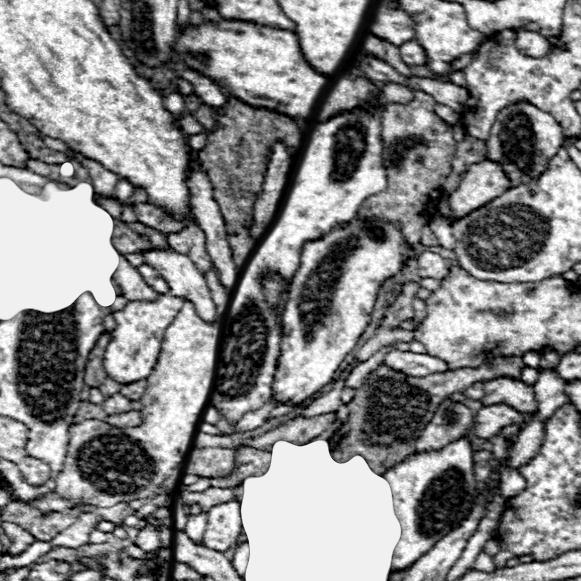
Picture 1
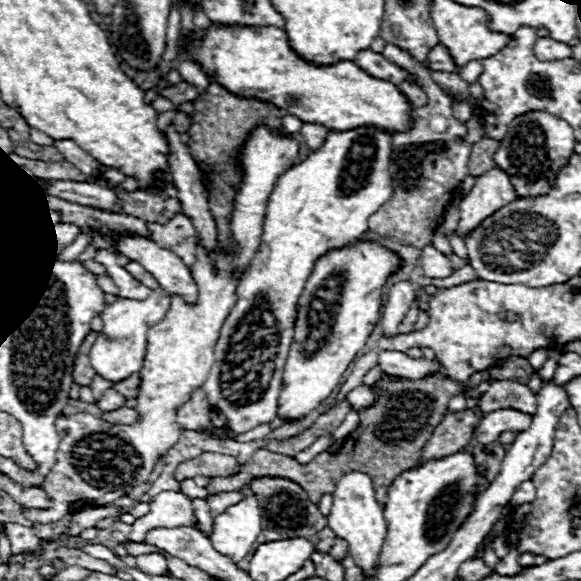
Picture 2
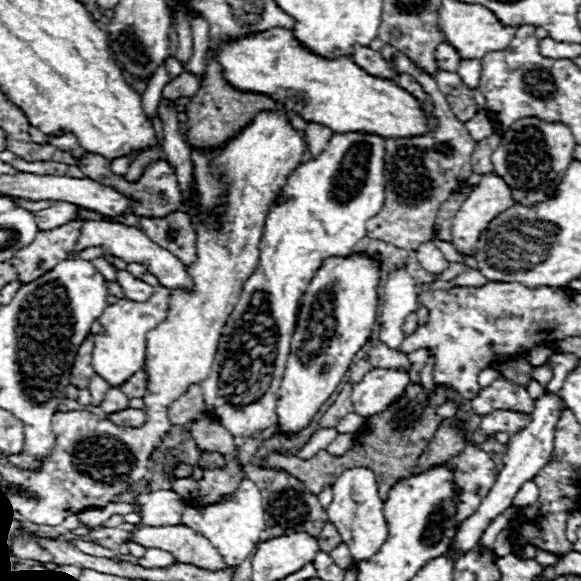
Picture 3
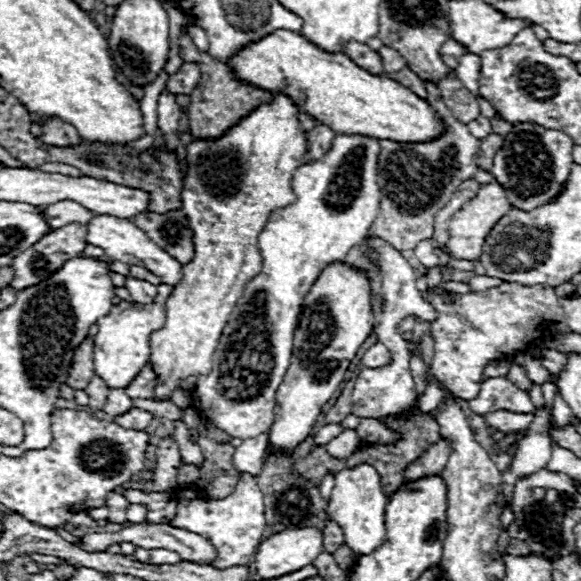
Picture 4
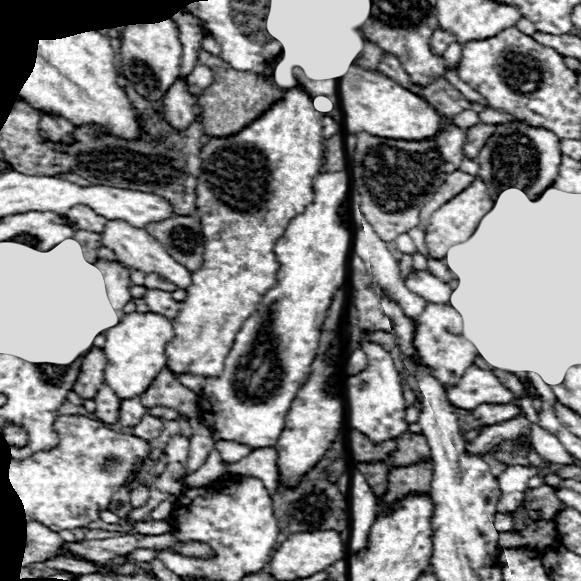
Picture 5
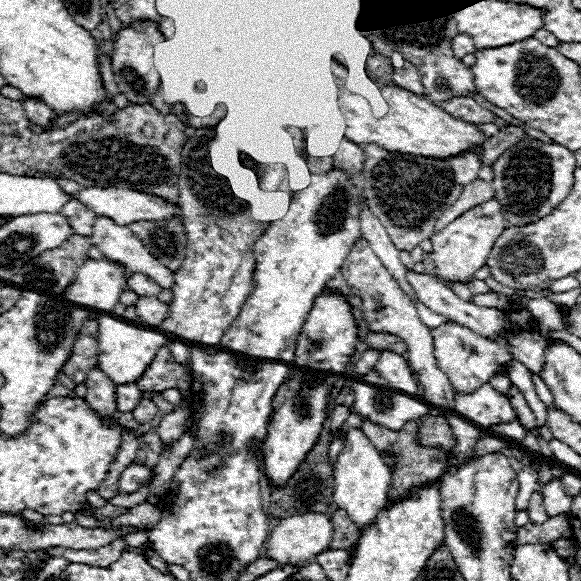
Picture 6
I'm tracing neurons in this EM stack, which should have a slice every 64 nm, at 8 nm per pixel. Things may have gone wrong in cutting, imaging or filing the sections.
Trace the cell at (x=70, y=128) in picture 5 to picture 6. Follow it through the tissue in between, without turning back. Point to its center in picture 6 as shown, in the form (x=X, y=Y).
(x=39, y=114)

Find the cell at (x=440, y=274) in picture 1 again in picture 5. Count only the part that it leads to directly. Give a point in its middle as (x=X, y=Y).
(x=404, y=242)

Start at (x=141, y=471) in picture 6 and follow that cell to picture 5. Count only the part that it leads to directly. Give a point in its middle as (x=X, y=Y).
(x=139, y=497)

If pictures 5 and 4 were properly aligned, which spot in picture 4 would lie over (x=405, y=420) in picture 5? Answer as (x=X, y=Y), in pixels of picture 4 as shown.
(x=419, y=411)

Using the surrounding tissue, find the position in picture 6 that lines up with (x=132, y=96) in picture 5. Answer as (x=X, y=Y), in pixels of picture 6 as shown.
(x=120, y=94)

